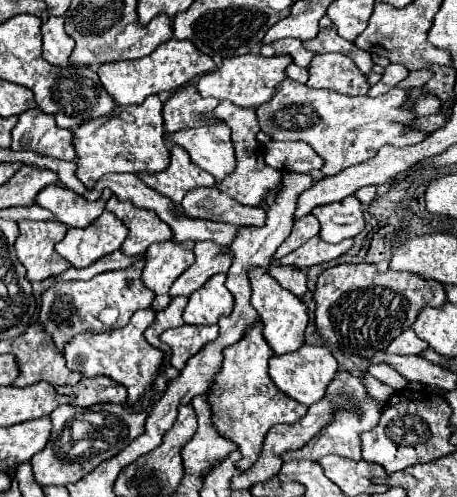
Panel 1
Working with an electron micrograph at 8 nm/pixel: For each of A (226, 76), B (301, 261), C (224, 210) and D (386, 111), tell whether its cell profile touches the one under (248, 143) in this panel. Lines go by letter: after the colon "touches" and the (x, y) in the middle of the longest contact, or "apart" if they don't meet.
A: touches (237, 105)
B: apart
C: touches (237, 200)
D: touches (257, 120)

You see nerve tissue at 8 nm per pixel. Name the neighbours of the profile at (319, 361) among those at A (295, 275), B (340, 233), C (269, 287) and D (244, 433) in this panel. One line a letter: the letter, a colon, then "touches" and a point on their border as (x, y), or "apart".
A: apart
B: apart
C: touches (291, 351)
D: touches (279, 388)

